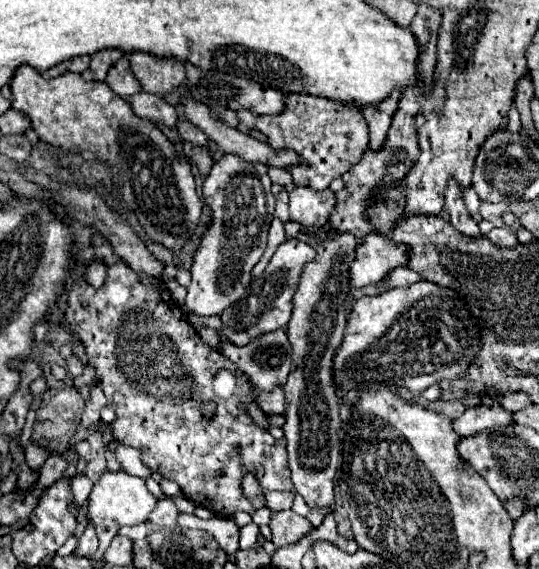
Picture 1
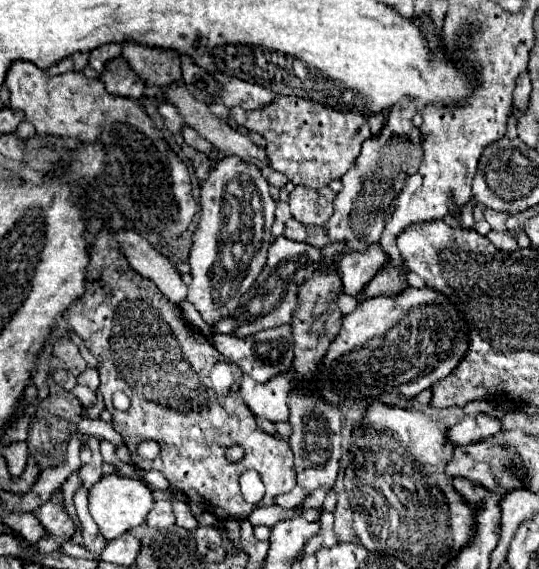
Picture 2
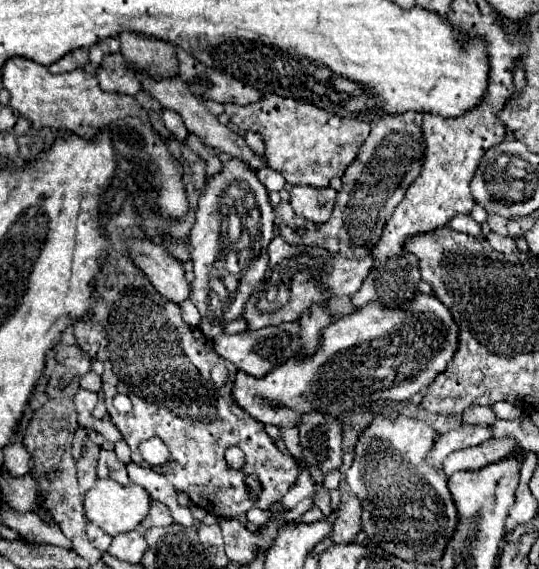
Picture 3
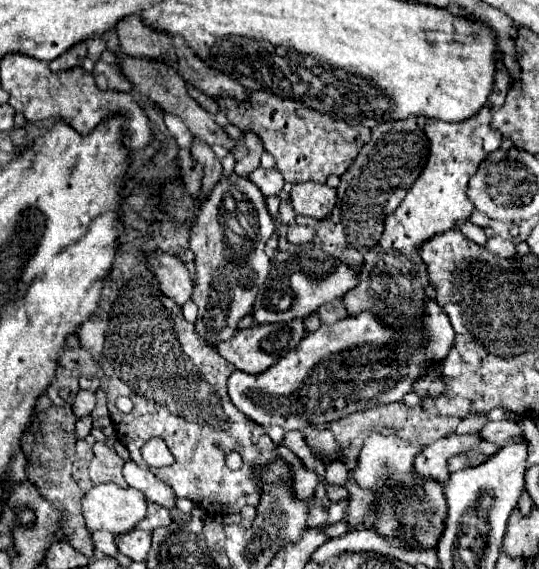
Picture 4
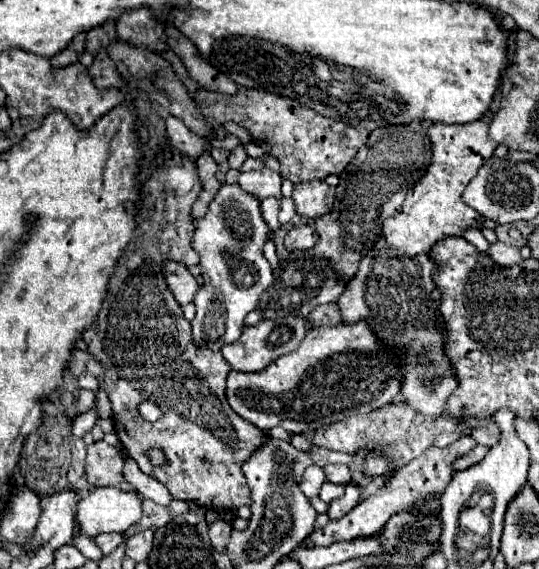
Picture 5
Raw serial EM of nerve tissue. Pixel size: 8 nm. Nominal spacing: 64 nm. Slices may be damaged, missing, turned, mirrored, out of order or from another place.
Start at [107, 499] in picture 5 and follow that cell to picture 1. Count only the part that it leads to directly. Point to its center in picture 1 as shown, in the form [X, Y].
[118, 500]

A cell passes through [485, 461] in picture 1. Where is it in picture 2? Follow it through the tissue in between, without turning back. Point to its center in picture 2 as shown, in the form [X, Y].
[526, 459]

